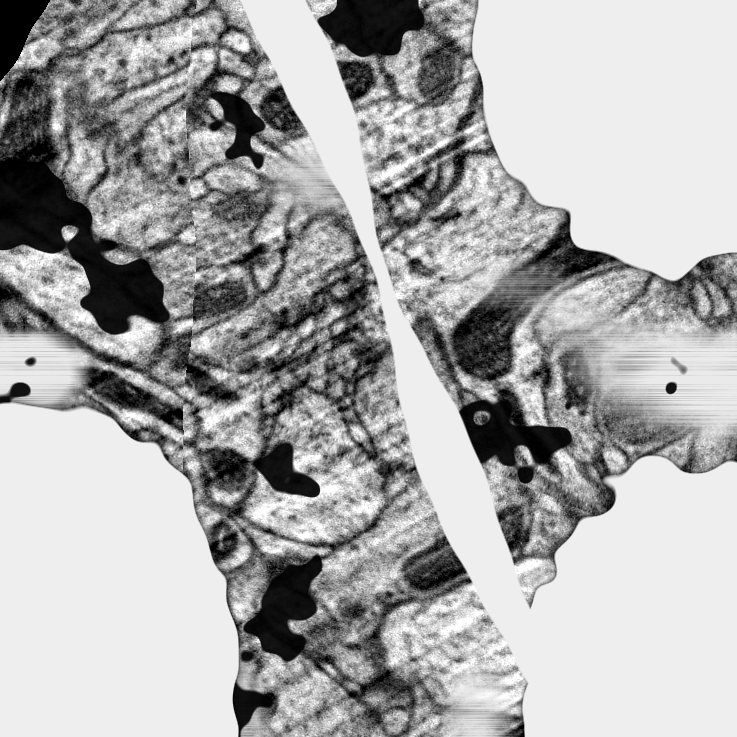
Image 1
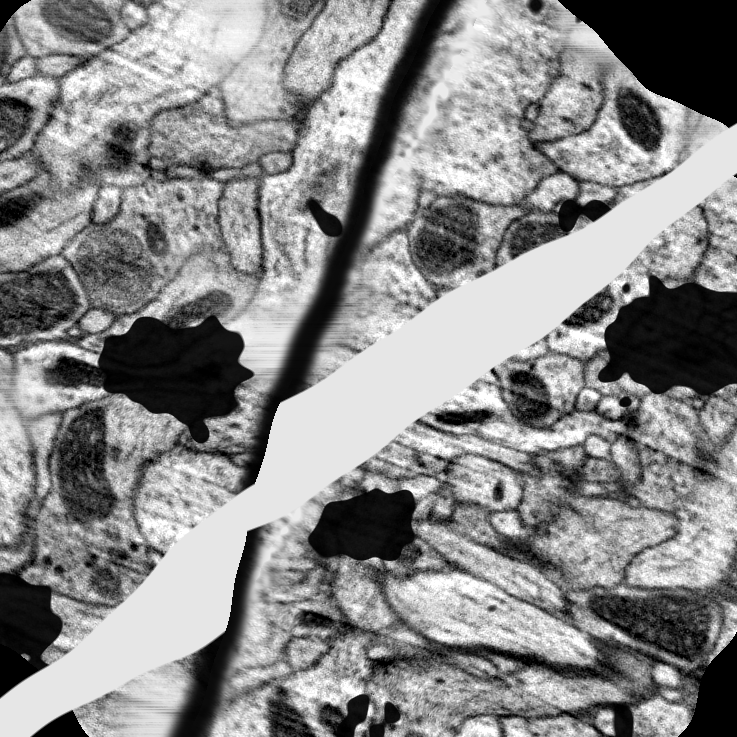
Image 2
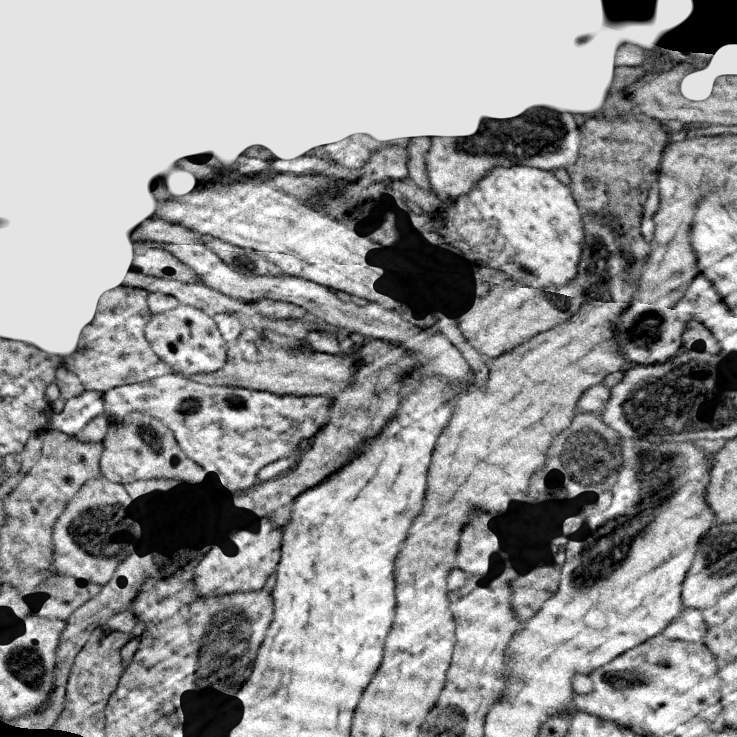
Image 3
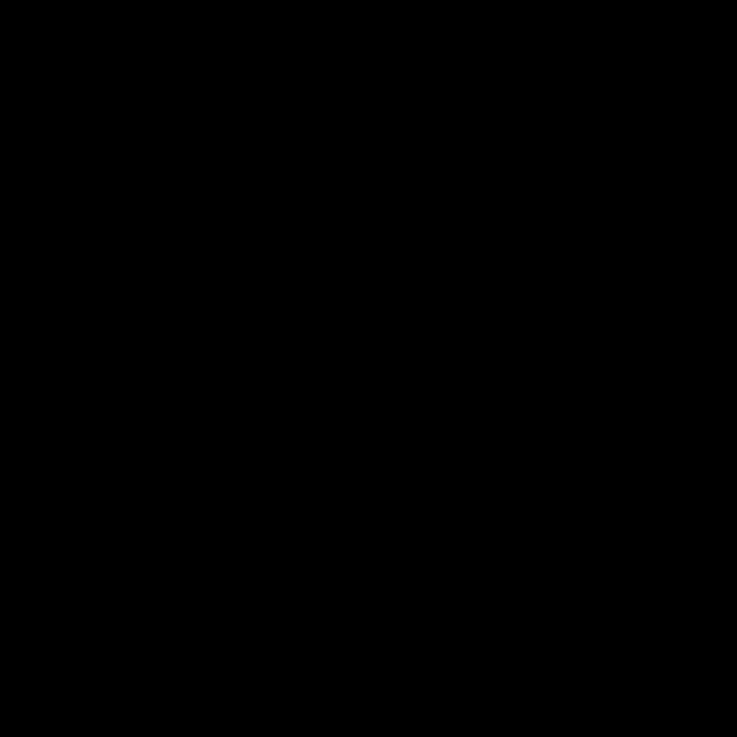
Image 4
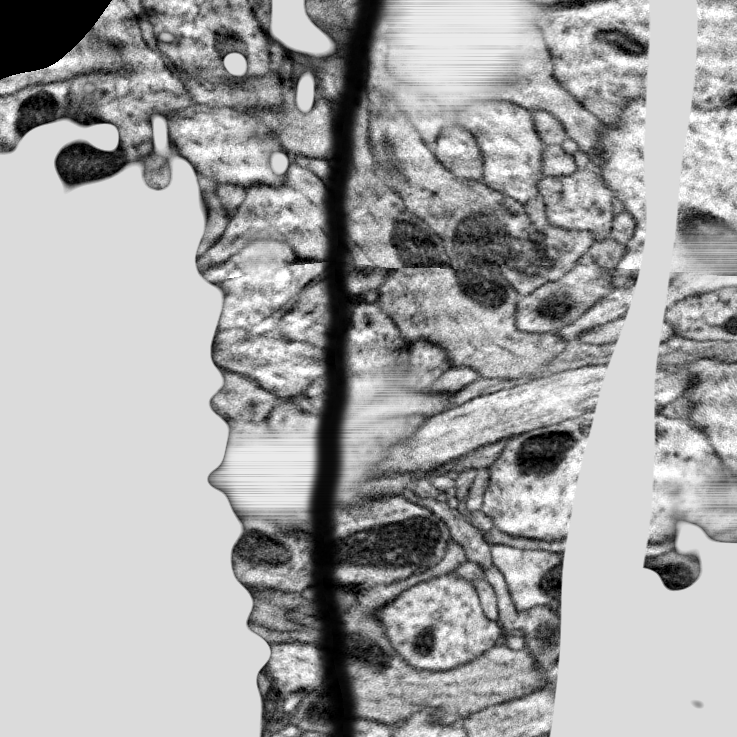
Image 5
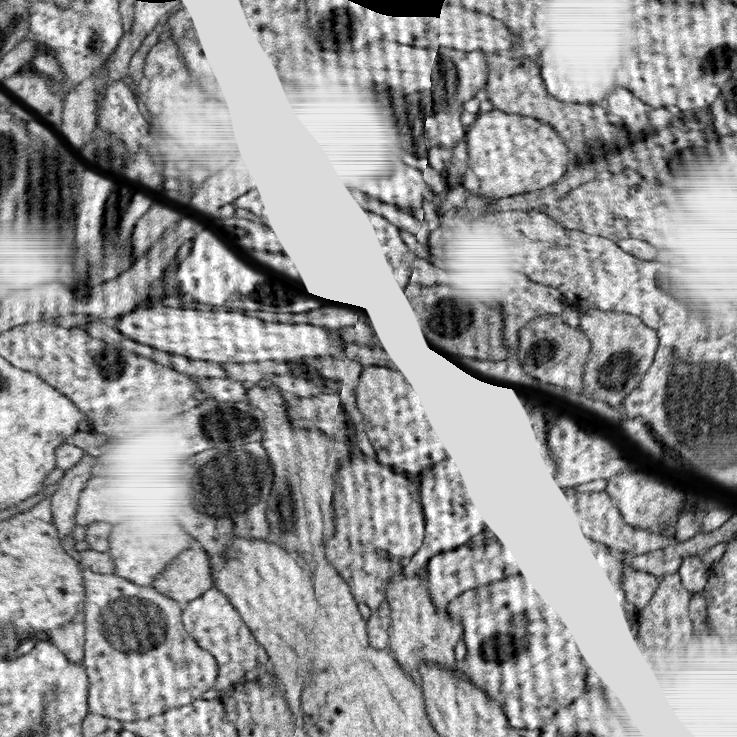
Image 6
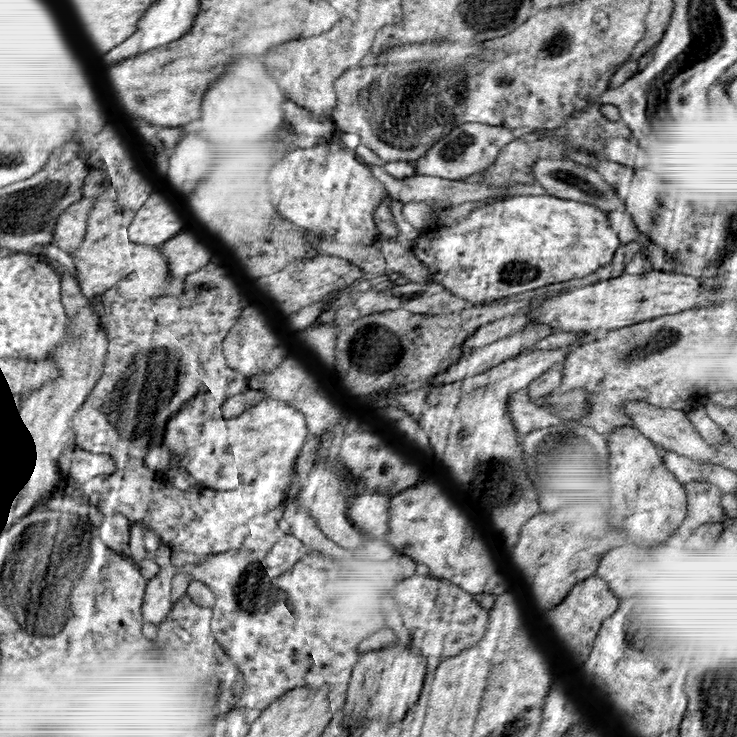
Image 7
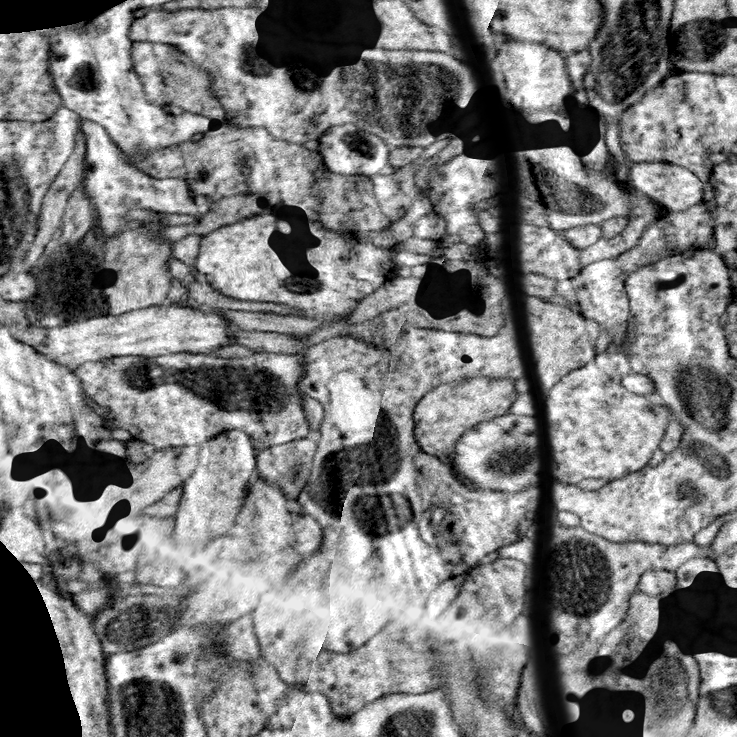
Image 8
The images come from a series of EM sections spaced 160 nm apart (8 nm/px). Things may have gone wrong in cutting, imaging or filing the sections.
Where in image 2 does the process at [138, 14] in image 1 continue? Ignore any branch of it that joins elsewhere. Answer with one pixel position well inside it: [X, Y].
[718, 416]

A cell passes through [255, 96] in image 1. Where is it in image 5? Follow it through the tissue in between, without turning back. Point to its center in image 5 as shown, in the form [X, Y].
[241, 301]

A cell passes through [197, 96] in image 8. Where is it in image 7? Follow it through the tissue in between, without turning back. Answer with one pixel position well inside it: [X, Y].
[661, 9]

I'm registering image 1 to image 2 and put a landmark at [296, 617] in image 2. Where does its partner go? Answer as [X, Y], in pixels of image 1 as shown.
[241, 413]

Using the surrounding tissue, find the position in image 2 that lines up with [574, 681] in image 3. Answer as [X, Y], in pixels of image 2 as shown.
[154, 33]

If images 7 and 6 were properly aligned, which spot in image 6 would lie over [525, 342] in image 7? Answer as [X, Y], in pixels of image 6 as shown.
[265, 363]

